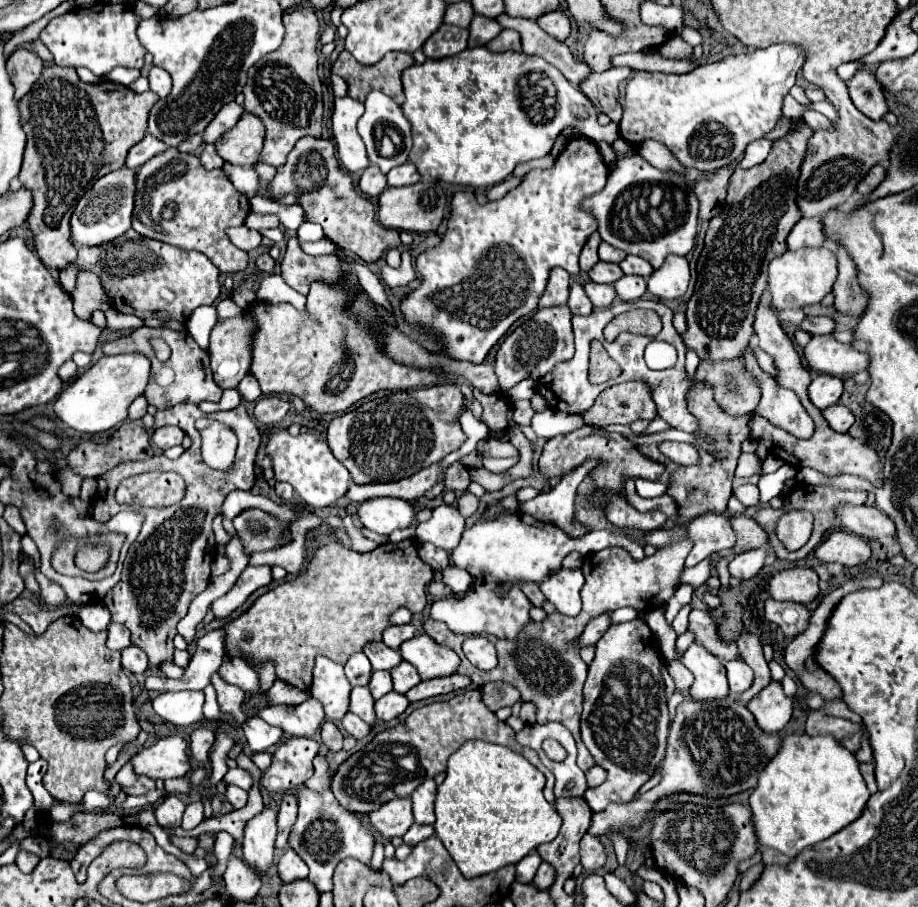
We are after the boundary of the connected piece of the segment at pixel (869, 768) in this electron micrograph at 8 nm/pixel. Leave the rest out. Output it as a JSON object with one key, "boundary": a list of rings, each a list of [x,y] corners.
{"boundary":[[[872,762],[860,764],[860,772],[862,772],[862,776],[864,776],[866,784],[868,784],[868,790],[870,790],[872,794],[878,792],[878,786],[876,786],[876,780],[874,780],[874,764],[872,764]]]}

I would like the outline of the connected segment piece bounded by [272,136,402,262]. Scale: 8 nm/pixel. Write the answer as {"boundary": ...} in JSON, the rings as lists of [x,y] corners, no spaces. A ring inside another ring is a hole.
{"boundary":[[[304,136],[288,154],[284,166],[272,180],[272,194],[276,198],[284,194],[296,194],[300,206],[306,212],[308,222],[316,222],[324,228],[326,238],[330,238],[338,250],[350,252],[364,262],[376,262],[386,250],[402,246],[400,234],[396,230],[384,228],[376,222],[376,212],[370,200],[360,196],[348,172],[340,168],[336,158],[336,148],[330,140]]]}

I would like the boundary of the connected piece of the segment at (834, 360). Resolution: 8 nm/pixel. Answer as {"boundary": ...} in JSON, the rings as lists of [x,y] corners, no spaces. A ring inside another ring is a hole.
{"boundary":[[[812,336],[804,348],[804,356],[812,370],[832,376],[850,376],[866,370],[870,364],[866,352],[858,352],[850,344],[838,342],[834,336]]]}

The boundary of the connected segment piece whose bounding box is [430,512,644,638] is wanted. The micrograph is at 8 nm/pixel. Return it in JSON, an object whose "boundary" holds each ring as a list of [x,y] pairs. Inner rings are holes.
{"boundary":[[[504,514],[492,522],[476,522],[462,534],[460,544],[452,552],[452,562],[472,574],[472,586],[462,599],[455,596],[434,600],[430,616],[444,622],[456,634],[494,634],[498,638],[516,638],[520,628],[530,622],[530,600],[520,590],[518,582],[542,582],[552,570],[558,570],[564,556],[570,552],[590,554],[602,548],[620,546],[634,560],[644,558],[644,546],[640,540],[626,534],[626,530],[596,530],[588,532],[584,538],[572,540],[566,532],[554,524],[544,524],[534,520],[528,514]],[[512,582],[509,592],[504,597],[496,595],[498,584]]]}

